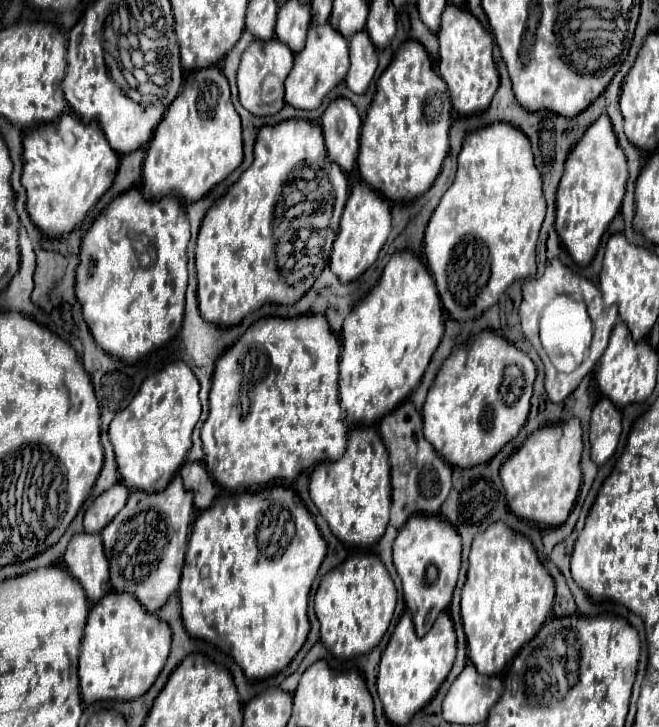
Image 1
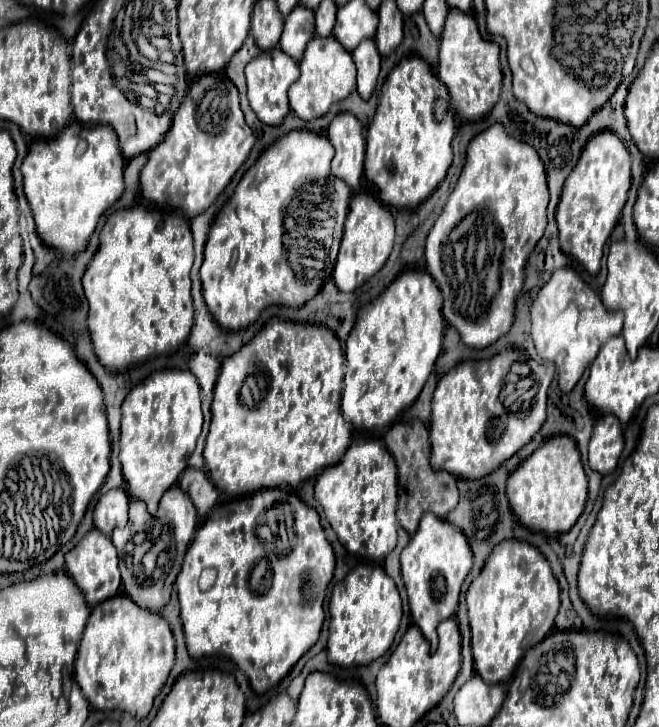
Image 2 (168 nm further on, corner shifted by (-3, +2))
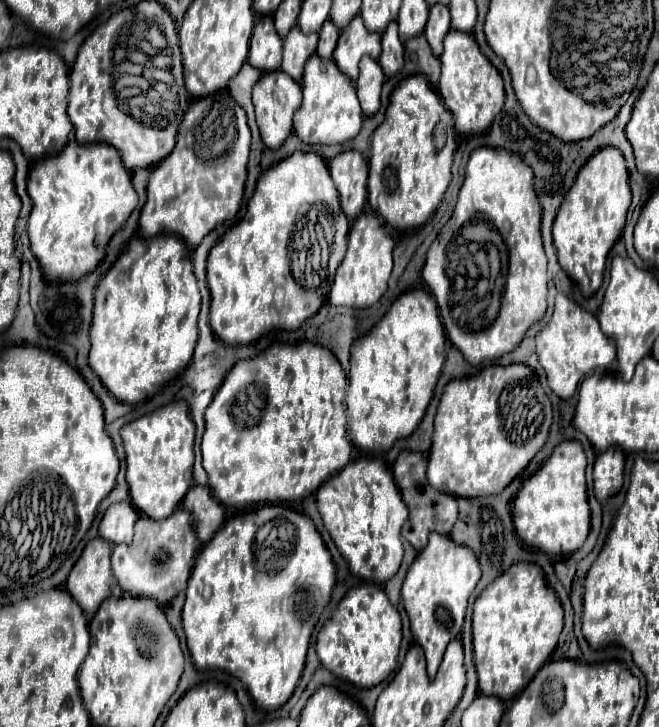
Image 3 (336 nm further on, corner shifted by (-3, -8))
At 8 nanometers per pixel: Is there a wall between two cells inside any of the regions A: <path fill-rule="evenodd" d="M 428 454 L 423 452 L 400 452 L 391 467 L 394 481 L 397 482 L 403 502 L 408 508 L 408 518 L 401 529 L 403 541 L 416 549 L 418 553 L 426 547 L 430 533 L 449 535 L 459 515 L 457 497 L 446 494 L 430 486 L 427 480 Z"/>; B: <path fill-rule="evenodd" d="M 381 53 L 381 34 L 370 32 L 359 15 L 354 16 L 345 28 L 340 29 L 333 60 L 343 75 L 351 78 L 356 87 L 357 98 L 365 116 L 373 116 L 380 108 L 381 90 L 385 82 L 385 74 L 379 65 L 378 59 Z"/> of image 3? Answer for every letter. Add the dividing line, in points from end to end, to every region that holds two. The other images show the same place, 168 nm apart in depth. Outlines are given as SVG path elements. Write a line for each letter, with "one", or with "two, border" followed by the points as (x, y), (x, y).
A: one
B: two, border (376, 61), (369, 55), (363, 56), (358, 63), (358, 74), (354, 82)

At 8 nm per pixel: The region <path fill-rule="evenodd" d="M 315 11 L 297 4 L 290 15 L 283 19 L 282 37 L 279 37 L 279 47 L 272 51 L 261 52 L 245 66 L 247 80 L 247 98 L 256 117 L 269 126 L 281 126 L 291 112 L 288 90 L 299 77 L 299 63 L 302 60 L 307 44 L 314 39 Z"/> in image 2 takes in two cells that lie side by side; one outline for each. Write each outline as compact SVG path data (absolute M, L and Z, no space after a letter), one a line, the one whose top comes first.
M299 3L290 12L290 15L283 19L279 47L282 52L290 56L290 59L300 63L307 44L315 38L315 35L315 11Z
M280 47L272 51L261 52L245 66L247 80L247 98L256 117L269 126L281 126L291 112L288 90L299 77L299 63L290 59Z

